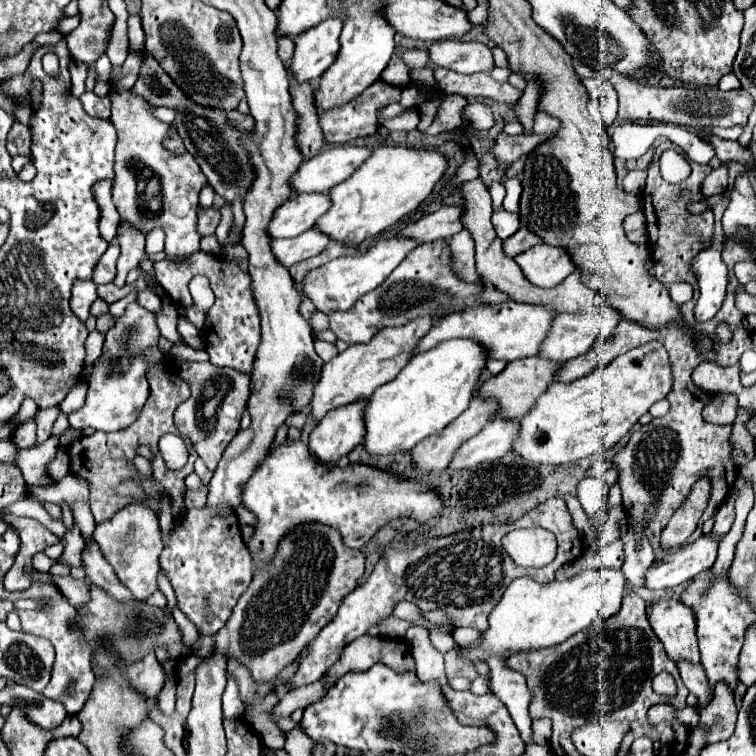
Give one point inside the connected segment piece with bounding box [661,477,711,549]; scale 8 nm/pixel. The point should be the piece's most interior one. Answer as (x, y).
(682, 524)

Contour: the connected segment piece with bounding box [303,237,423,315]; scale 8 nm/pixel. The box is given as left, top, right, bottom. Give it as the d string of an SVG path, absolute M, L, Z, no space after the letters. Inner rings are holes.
M409 237L381 239L363 255L339 257L335 261L329 261L321 269L313 269L303 283L303 291L313 301L317 311L321 311L325 315L349 309L361 295L383 285L383 281L391 275L391 271L419 245L423 245L423 243L417 241L417 239L409 239Z

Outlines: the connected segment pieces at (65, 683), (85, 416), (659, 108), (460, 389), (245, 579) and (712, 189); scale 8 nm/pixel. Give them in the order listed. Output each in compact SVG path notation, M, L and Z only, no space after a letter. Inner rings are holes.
M51 585L29 587L27 591L21 593L21 597L29 597L29 599L37 599L37 601L45 603L45 607L41 611L17 611L17 615L21 619L23 631L47 637L53 643L55 653L57 653L55 665L53 665L53 671L51 671L51 681L43 689L43 695L49 697L49 699L59 701L67 709L67 713L77 715L79 709L85 705L89 693L91 693L91 687L95 683L95 675L91 673L91 667L89 667L89 649L87 649L87 645L83 643L81 635L71 629L71 619L73 619L75 611L67 603L67 599Z
M131 303L117 319L115 327L105 333L105 345L101 357L95 361L85 407L69 415L69 425L75 429L93 427L95 431L119 431L135 421L139 409L143 409L149 397L149 383L145 371L149 363L163 363L163 353L157 347L161 333L157 329L153 313L137 303Z
M619 73L611 75L611 83L619 95L619 115L621 123L639 123L639 121L665 121L685 127L701 127L709 129L711 125L719 127L733 127L747 123L749 113L755 107L753 97L743 89L721 91L721 89L691 89L691 87L651 87L633 79L627 79Z
M449 339L425 353L417 353L393 381L375 389L369 397L365 409L367 451L377 455L409 451L457 419L469 405L471 391L479 383L487 357L487 349L473 339Z
M207 507L185 511L183 517L175 521L171 543L161 553L161 567L171 579L181 611L197 625L199 633L203 635L213 635L227 623L231 609L251 583L253 573L251 553L241 541L237 517L211 517ZM197 527L203 537L197 537Z
M715 169L707 181L703 183L703 195L717 195L723 193L727 187L727 173L723 169Z

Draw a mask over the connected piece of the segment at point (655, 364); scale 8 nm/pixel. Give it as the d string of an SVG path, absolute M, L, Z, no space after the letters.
M661 341L635 347L611 365L599 367L571 383L555 381L519 421L521 433L513 451L535 463L569 463L593 453L609 451L649 407L665 399L673 385L669 353Z

